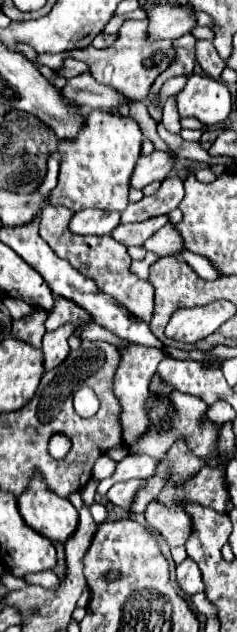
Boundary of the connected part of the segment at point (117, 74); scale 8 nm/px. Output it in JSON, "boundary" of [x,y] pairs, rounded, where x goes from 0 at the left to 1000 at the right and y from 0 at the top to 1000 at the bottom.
{"boundary":[[[532,32],[498,51],[498,63],[473,76],[447,79],[405,79],[388,71],[363,76],[312,78],[232,85],[194,85],[194,89],[160,89],[160,98],[177,98],[186,104],[219,108],[219,111],[253,111],[262,98],[283,92],[354,95],[380,101],[388,120],[397,127],[414,127],[422,133],[447,133],[464,139],[481,139],[489,146],[506,146],[523,155],[540,158],[616,158],[624,146],[650,133],[650,127],[717,104],[717,98],[734,95],[734,76],[717,63],[692,66],[616,66],[616,44],[624,35],[599,32]]]}

